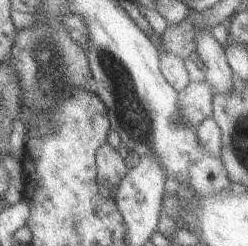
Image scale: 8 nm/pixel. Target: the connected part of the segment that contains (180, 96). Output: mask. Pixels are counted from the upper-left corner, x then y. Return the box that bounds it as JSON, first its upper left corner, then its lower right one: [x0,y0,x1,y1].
[177,80,213,130]

